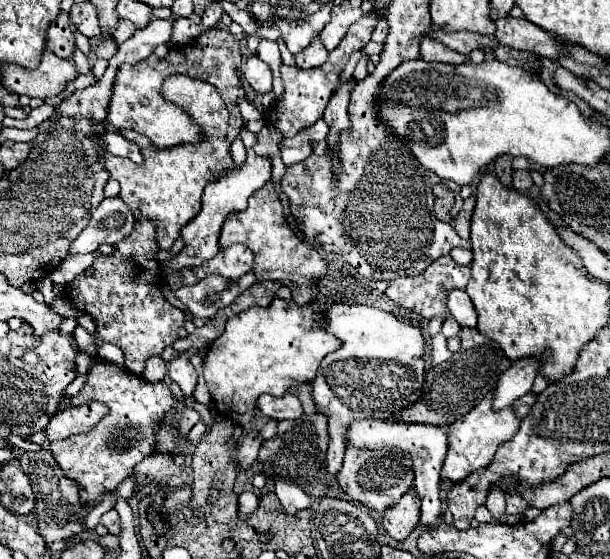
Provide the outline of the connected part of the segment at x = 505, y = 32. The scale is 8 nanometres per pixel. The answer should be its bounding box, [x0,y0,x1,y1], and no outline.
[494,17,556,57]

